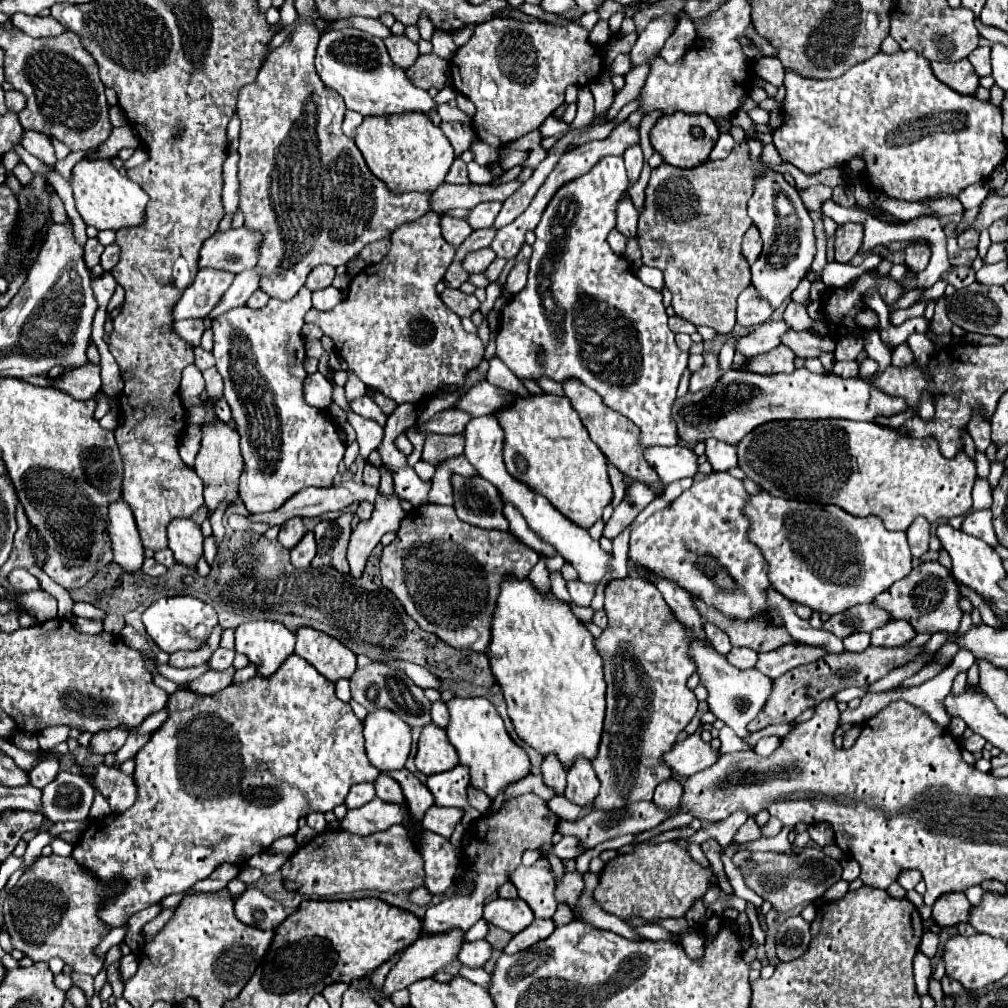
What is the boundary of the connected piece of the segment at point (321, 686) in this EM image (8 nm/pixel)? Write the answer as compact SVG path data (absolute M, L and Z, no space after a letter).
M292 655L290 659L286 659L282 669L278 669L278 673L274 673L274 677L252 677L238 685L232 683L226 689L222 689L222 693L216 693L214 697L196 697L196 693L178 689L174 695L170 695L166 709L168 709L170 717L156 733L152 733L152 739L138 751L138 761L136 761L136 771L134 771L134 779L138 785L136 803L126 813L120 813L120 815L112 813L108 819L90 821L72 851L72 859L76 859L76 863L82 865L84 869L92 871L100 883L114 881L118 877L122 877L126 881L126 889L122 889L118 895L102 901L102 907L98 911L98 917L110 927L124 925L134 913L160 903L164 897L168 897L172 893L188 891L196 881L210 877L212 871L222 863L244 865L252 855L268 851L272 841L286 837L286 835L294 835L298 831L300 817L314 813L314 811L320 811L320 813L332 811L336 805L344 803L346 793L350 791L352 785L374 783L376 777L380 775L378 769L374 769L374 765L370 765L370 761L364 753L362 721L352 713L352 707L348 703L344 703L336 697L334 683L328 681L326 677L322 677L314 667L310 667L298 655Z

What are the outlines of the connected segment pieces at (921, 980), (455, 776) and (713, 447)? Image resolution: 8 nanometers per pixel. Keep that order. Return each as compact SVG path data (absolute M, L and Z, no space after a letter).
M918 951L913 960L913 972L916 992L919 996L928 994L929 979L932 974L931 962L921 951Z
M458 765L448 773L436 773L426 779L426 787L434 795L434 805L438 807L460 807L464 810L462 824L470 826L481 817L481 813L467 803L468 769Z
M714 439L704 441L704 445L706 445L704 455L714 471L728 471L732 467L738 467L736 447L730 447L730 445L726 445L722 441L714 441Z

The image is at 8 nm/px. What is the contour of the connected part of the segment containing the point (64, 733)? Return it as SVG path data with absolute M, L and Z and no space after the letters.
M58 725L58 727L46 727L44 731L38 733L38 743L40 743L40 749L50 749L58 743L64 743L68 739L68 733L70 733L70 727L66 725Z

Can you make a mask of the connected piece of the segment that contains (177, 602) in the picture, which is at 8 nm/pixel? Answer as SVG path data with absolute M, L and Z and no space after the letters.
M168 597L168 599L160 599L156 603L152 603L144 615L142 615L142 623L146 627L146 633L152 637L152 641L166 653L174 653L174 651L194 651L200 645L206 643L210 629L218 623L216 611L212 609L212 605L194 599L194 597Z

